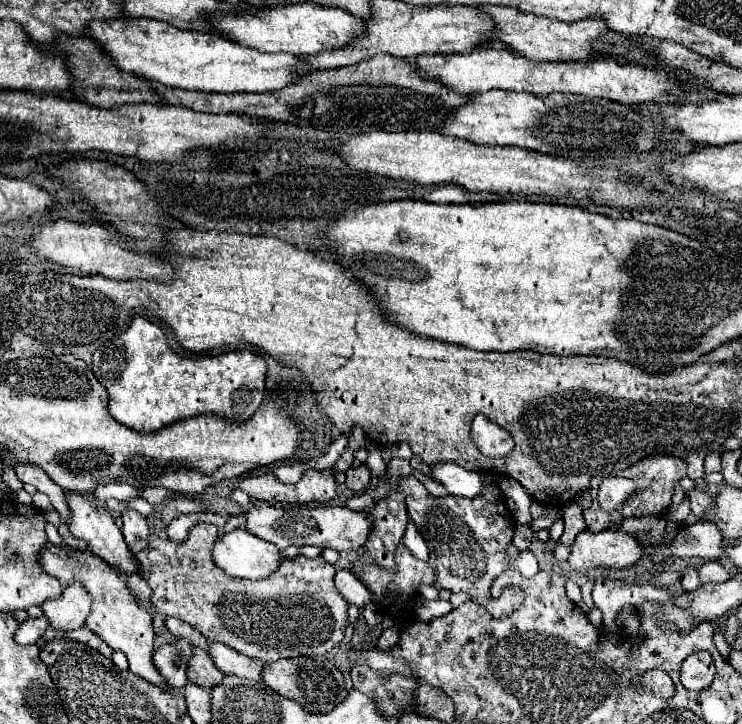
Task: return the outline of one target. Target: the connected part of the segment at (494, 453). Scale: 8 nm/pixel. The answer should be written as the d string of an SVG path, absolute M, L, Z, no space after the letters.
M484 415L474 417L470 437L478 447L478 451L484 453L486 457L504 457L514 449L514 441L510 433L488 421Z

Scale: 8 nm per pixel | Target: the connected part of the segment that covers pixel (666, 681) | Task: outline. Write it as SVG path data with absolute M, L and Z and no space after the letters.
M660 669L645 672L637 683L646 687L650 693L662 697L662 699L670 699L674 695L672 679L665 671Z

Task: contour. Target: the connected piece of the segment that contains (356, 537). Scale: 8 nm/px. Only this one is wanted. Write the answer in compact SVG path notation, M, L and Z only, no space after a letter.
M272 505L252 507L246 513L246 529L258 535L264 541L278 545L280 549L288 545L316 545L316 547L330 547L338 553L342 551L356 551L366 543L366 537L372 529L372 521L362 511L352 511L348 507L314 507L314 509L276 509Z

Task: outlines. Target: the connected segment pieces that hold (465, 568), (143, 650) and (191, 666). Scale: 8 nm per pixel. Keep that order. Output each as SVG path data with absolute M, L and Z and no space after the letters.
M412 475L402 477L400 483L398 483L398 487L406 495L406 509L408 509L410 521L418 527L418 531L422 533L422 537L424 537L428 549L430 549L428 565L436 571L436 583L442 589L448 589L450 593L464 591L464 593L470 595L470 599L474 603L486 605L494 579L510 566L510 557L508 557L506 549L510 547L516 523L514 523L514 517L512 517L510 509L506 507L504 493L498 489L498 485L490 485L490 489L486 489L486 493L482 493L482 497L474 497L474 499L450 497L450 495L446 495L446 497L434 497Z
M46 543L46 549L38 555L38 563L46 573L56 577L60 585L72 585L82 583L82 587L90 593L92 597L92 609L90 615L86 617L84 625L96 633L106 645L110 645L114 651L122 651L128 657L130 671L136 673L138 677L144 677L146 681L170 689L164 679L158 675L158 669L152 663L152 649L154 649L154 629L152 629L152 617L146 609L142 609L134 597L130 597L130 591L126 589L126 581L110 569L106 561L100 557L92 555L90 551L78 551L78 549L66 549L60 545Z
M194 647L192 649L192 657L188 661L188 669L186 669L186 675L188 675L188 681L196 683L196 685L202 685L204 689L212 689L216 687L224 673L216 669L216 665L210 661L210 657L206 657L208 653L200 647Z

